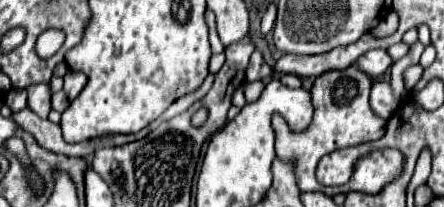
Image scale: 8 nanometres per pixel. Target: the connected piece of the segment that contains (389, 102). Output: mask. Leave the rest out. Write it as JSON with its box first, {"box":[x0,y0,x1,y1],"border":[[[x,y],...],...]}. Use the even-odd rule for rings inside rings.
{"box":[370,81,398,119],"border":[[[376,81],[372,85],[370,105],[372,105],[372,111],[382,119],[390,119],[394,115],[398,107],[398,99],[394,97],[394,91],[388,81]]]}

